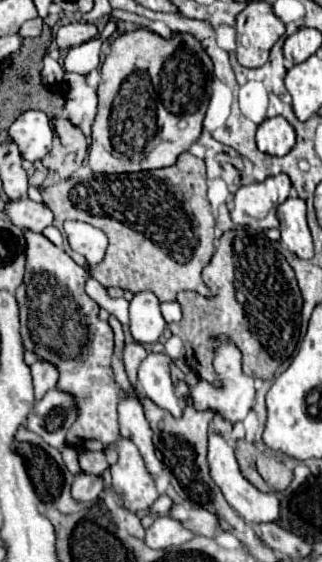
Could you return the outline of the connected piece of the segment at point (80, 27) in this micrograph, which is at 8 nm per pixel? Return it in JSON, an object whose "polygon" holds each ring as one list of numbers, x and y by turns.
{"polygon":[[68,23,58,29,56,43,60,49,70,49,70,47,76,47,94,39,96,33,98,33,96,25,92,23]]}

